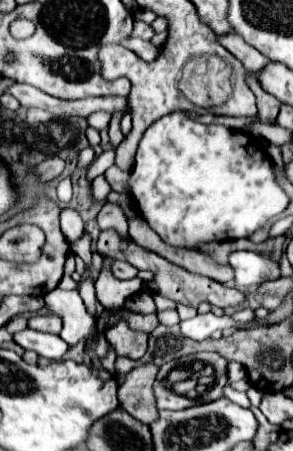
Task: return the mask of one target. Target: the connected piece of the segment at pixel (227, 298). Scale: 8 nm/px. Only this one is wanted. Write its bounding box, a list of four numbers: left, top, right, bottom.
[96,230,246,308]

